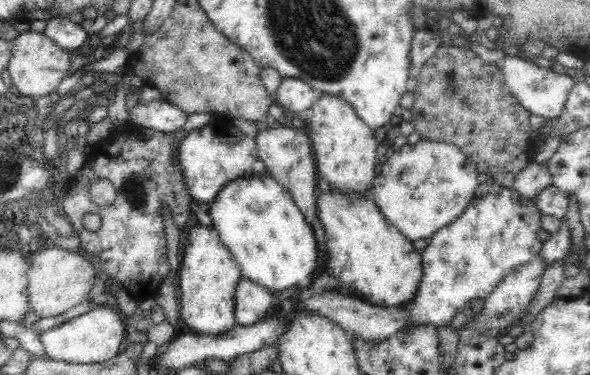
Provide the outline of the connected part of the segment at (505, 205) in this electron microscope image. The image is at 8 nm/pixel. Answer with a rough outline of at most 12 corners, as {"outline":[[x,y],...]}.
{"outline":[[494,182],[427,239],[404,307],[300,304],[378,345],[472,313],[539,256],[534,198]]}

